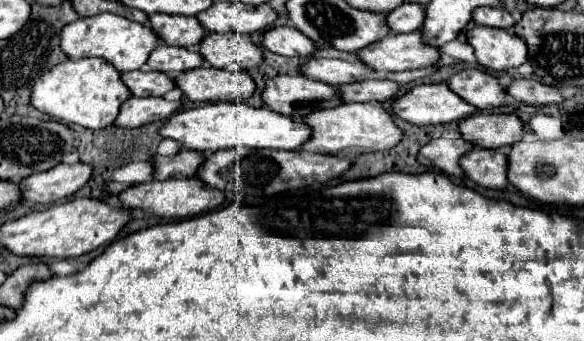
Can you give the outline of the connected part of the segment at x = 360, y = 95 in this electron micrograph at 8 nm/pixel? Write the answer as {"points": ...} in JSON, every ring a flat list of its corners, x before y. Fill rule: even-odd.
{"points":[[366,79,356,81,348,85,340,85,340,97,344,97,346,103,382,103,396,95,398,83,386,81,386,79]]}

